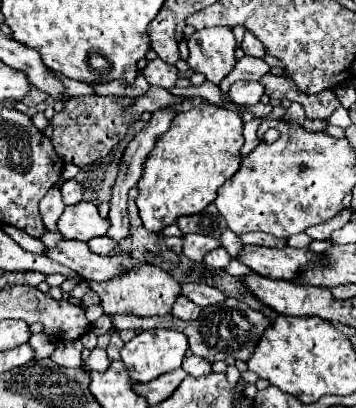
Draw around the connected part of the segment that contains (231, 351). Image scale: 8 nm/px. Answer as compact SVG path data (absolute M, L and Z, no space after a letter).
M226 299L222 303L204 307L200 317L194 319L194 321L182 321L182 319L176 319L174 315L164 315L164 317L134 317L134 315L126 317L126 315L118 315L118 317L112 317L112 323L118 331L120 329L134 329L134 331L136 329L158 329L158 327L182 331L188 337L190 351L194 355L206 359L208 363L224 361L226 357L248 361L254 347L256 347L256 343L258 343L258 339L260 339L260 335L270 325L270 321L262 313L246 307L244 303L240 303L236 299Z

